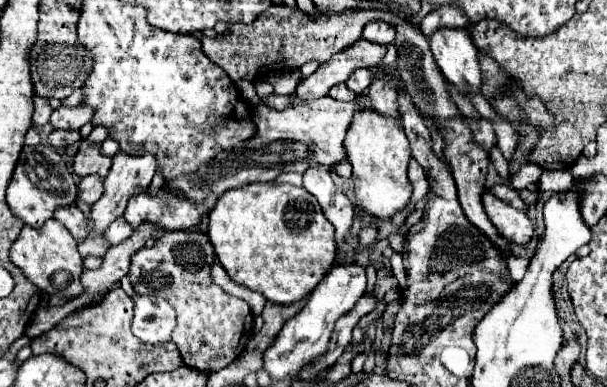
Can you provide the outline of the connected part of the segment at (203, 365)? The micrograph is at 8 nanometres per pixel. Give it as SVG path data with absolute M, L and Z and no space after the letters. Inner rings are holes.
M174 231L160 235L154 243L154 247L142 247L134 257L130 265L130 279L136 291L140 293L158 293L160 297L168 299L172 307L176 309L176 329L172 333L172 341L178 345L178 351L188 367L196 367L198 371L220 371L228 367L246 347L248 339L252 337L252 323L254 317L250 313L250 307L246 301L228 295L222 291L210 275L210 267L214 263L214 247L208 241L204 233L196 231Z

